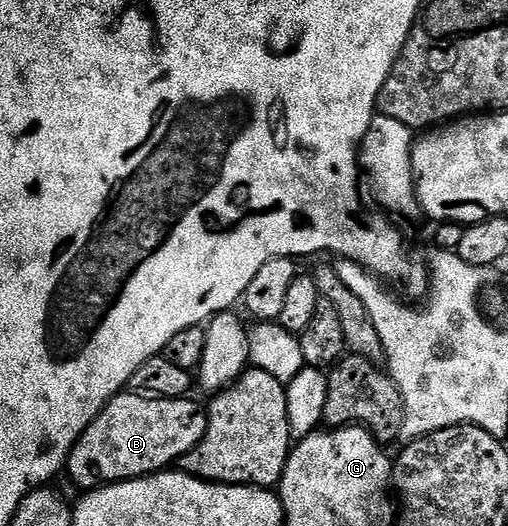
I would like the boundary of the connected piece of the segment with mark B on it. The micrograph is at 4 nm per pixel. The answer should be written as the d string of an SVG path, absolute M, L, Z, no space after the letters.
M120 392L115 395L114 398L108 402L107 407L103 409L102 412L91 421L89 428L85 428L85 432L77 440L77 444L71 449L71 455L67 457L67 464L65 467L66 477L71 477L77 485L80 486L80 491L90 492L93 490L98 490L101 486L109 486L112 482L130 482L133 478L146 478L152 474L158 474L160 472L166 471L167 466L170 464L178 463L179 459L186 456L188 452L193 449L193 447L199 445L199 442L205 436L207 431L207 416L208 411L203 410L198 406L197 403L191 402L190 397L186 398L148 398L146 394L137 394L134 392Z

